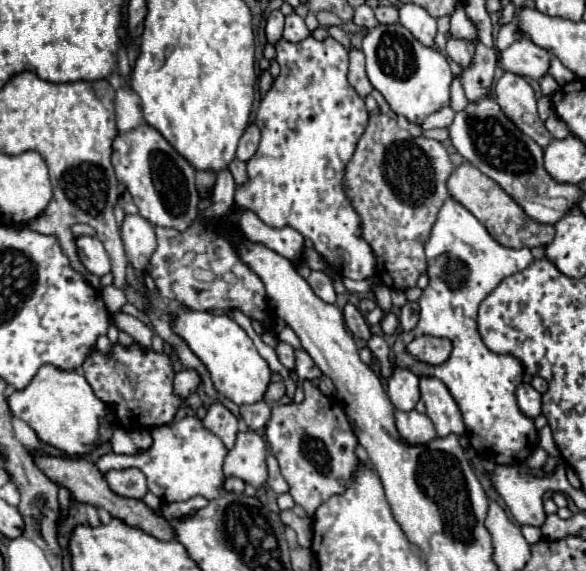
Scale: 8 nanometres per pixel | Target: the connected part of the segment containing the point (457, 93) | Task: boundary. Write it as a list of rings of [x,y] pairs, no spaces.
[[[456,75],[454,81],[452,81],[452,103],[450,103],[450,107],[452,107],[454,113],[460,113],[460,111],[466,109],[466,105],[468,105],[468,101],[466,101],[466,97],[464,97],[464,93],[462,93],[460,75]]]

